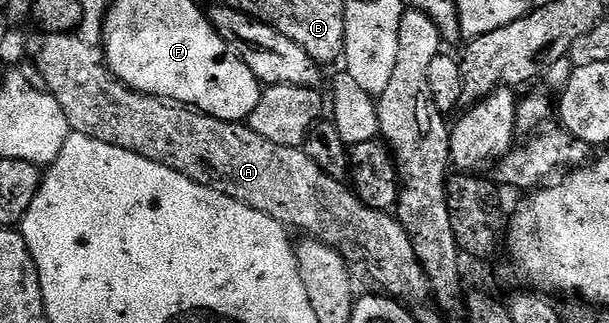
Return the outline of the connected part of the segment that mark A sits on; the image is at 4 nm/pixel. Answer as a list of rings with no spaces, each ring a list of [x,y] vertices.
[[[37,32],[34,35],[29,42],[29,54],[37,61],[44,89],[55,96],[55,100],[59,100],[59,108],[63,108],[63,116],[67,116],[67,124],[73,134],[82,134],[94,142],[111,144],[119,150],[135,152],[138,158],[166,166],[170,172],[182,174],[188,181],[199,184],[204,189],[219,192],[224,198],[239,200],[242,206],[250,206],[259,214],[271,216],[282,227],[302,230],[302,235],[317,238],[326,246],[338,250],[345,261],[354,267],[362,266],[390,298],[409,303],[421,302],[430,297],[427,276],[415,256],[407,232],[396,217],[383,210],[367,208],[367,204],[359,201],[342,179],[323,172],[323,168],[319,168],[319,164],[315,164],[315,160],[307,156],[304,148],[275,144],[252,130],[248,124],[219,120],[179,100],[140,94],[139,91],[124,86],[109,70],[104,49],[95,44],[87,44],[87,40],[76,33]]]

